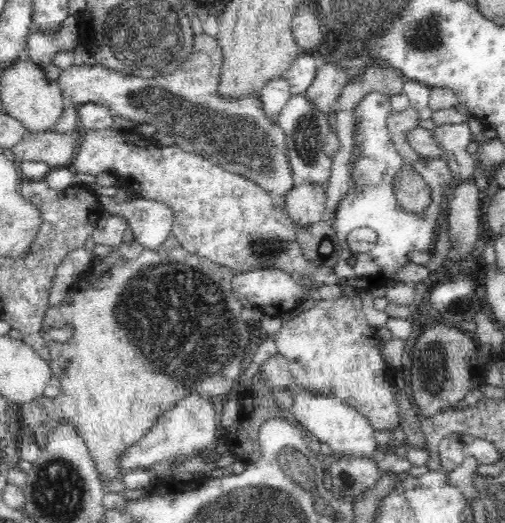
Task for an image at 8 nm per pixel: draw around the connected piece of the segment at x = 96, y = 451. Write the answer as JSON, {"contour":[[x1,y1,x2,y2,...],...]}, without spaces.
{"contour":[[170,234,162,246,156,250,144,248,135,240,132,244,120,243,118,248,114,248,112,256,102,258,100,264,92,266,88,272,84,272,84,278,80,282,73,284,72,289,66,294,66,297,60,302,57,308,48,308,45,312,44,322,42,324,43,333,46,334,50,328,62,330,68,324,74,327,74,336,66,343,47,342,47,348,51,354,49,365,51,373,58,377,61,382,61,392,54,399,48,399,42,396,33,402,22,405,22,422,21,426,27,431,34,434,39,448,48,442,50,438,50,429,60,426,60,424,71,424,78,429,79,435,87,444,91,459,94,461,95,469,99,477,103,480,121,480,124,478,126,470,118,465,120,454,136,444,148,432,150,426,154,426,154,420,158,417,158,412,166,411,166,407,174,408,175,405,190,396,190,394,202,394,208,399,212,399,214,404,220,405,225,398,220,398,220,394,227,396,233,391,232,386,242,374,242,362,244,362,244,352,248,348,248,334,250,326,240,318,240,310,244,310,242,304,232,296,233,276,230,274,230,268,216,266,208,260,202,260,197,255,188,252,179,242,178,239]]}

